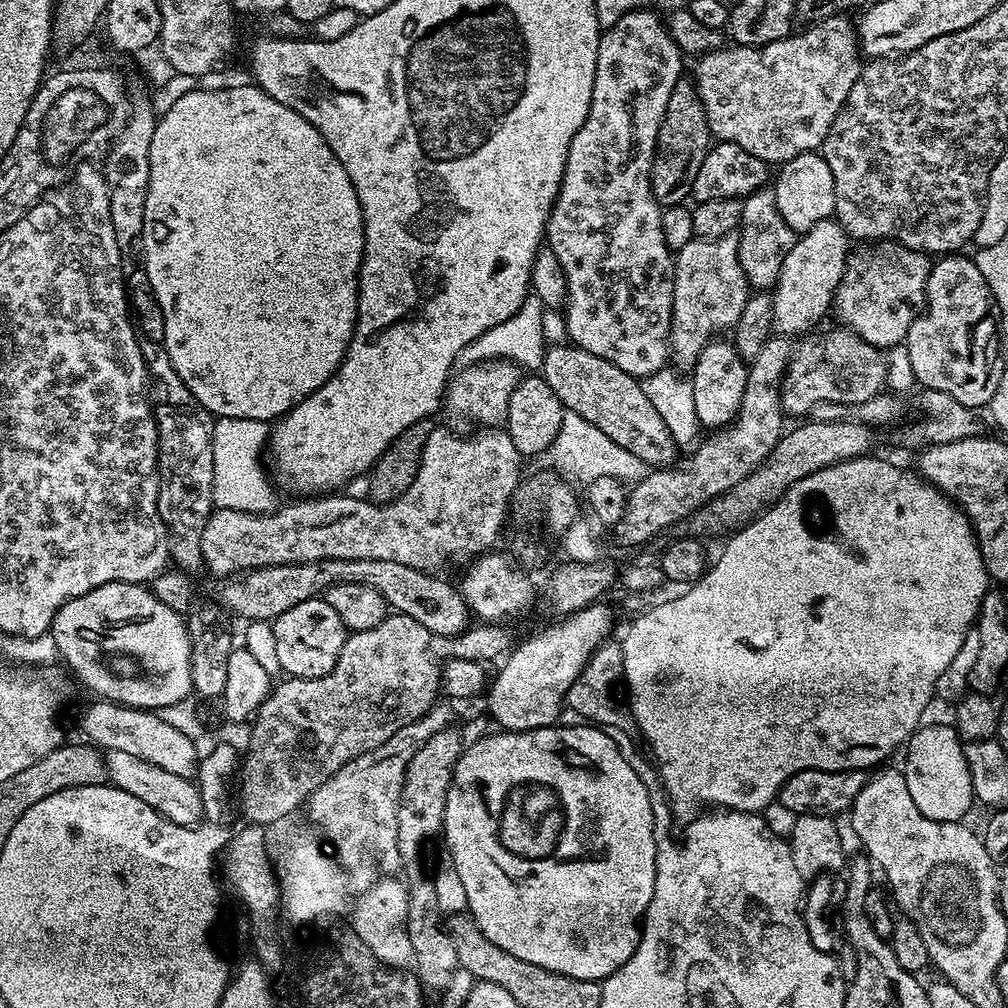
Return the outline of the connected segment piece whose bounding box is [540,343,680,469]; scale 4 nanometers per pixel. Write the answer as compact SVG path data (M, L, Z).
M565 343L549 345L545 349L540 374L567 411L585 418L612 442L634 454L645 467L667 468L677 463L679 445L646 397L637 377L626 374L596 354Z

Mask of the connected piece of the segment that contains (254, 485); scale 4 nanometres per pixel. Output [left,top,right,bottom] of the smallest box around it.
[212,416,275,515]

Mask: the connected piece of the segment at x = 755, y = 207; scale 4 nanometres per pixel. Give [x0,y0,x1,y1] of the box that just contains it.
[738,186,798,290]

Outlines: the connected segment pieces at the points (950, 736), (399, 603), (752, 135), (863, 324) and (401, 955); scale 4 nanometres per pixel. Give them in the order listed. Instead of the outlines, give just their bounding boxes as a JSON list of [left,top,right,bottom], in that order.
[[902,726,976,823],[218,560,470,636],[692,14,862,166],[834,242,930,350],[350,874,414,970]]

